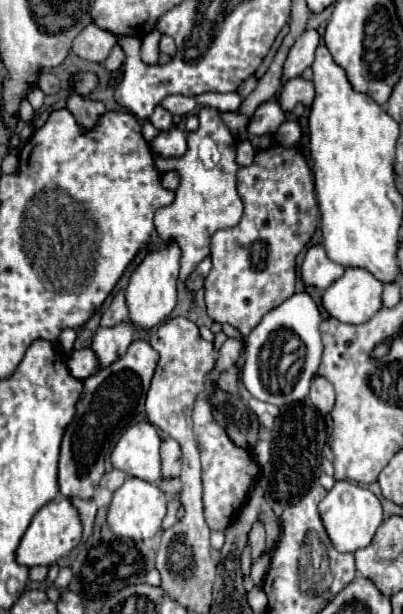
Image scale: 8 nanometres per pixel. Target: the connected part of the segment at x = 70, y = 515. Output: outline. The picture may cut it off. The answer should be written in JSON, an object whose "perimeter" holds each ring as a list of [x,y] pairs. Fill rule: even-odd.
{"perimeter":[[[68,497],[56,501],[46,503],[32,519],[28,531],[22,537],[22,543],[16,551],[16,561],[20,565],[26,567],[34,567],[34,565],[52,565],[56,563],[60,557],[64,557],[70,549],[74,549],[82,539],[82,521],[80,521],[80,513],[78,509],[72,505],[72,501]]]}

